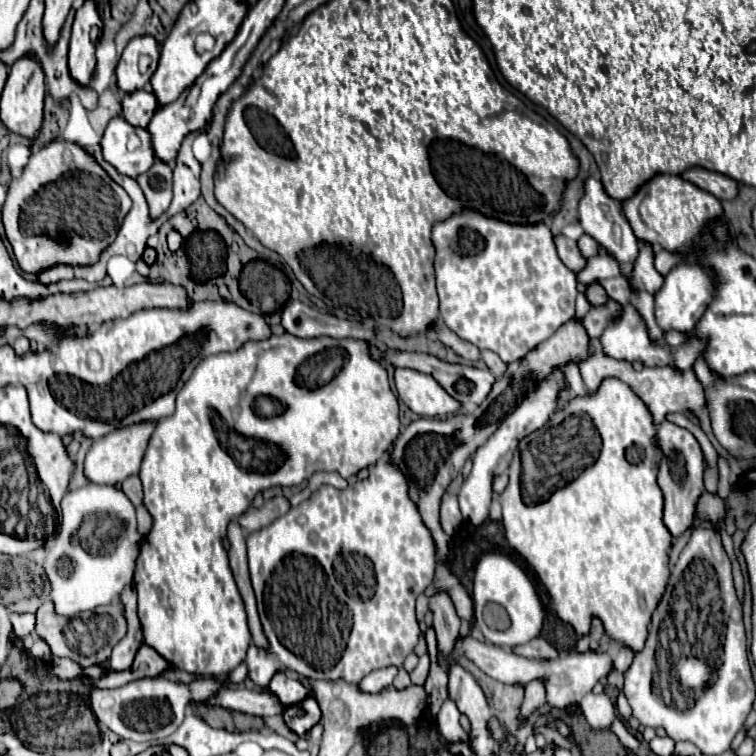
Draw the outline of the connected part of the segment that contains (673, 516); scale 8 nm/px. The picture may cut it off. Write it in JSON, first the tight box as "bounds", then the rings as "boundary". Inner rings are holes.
{"bounds":[659,421,703,537],"boundary":[[[669,421],[659,425],[659,447],[663,451],[659,465],[659,487],[665,495],[663,523],[673,537],[687,531],[695,519],[697,501],[703,493],[703,453],[697,439],[687,431]]]}

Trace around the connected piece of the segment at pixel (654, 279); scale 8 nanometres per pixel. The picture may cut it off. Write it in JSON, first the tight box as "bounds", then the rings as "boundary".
{"bounds":[629,241,663,295],"boundary":[[[647,241],[639,243],[639,255],[629,279],[635,291],[649,291],[651,295],[655,295],[663,287],[663,275],[653,265],[653,249]]]}

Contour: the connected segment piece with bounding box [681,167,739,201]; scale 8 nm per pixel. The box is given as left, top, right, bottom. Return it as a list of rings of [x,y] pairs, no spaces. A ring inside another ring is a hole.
[[[693,167],[687,169],[683,175],[683,179],[691,181],[693,185],[713,193],[717,199],[727,201],[727,199],[735,199],[739,195],[739,183],[727,175],[709,171],[709,169],[701,169],[701,167]]]

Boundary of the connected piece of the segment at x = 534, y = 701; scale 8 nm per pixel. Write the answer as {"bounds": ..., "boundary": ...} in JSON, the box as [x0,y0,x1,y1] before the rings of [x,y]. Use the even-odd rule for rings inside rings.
{"bounds":[521,679,545,719],"boundary":[[[543,679],[529,681],[525,687],[525,701],[521,705],[521,717],[523,719],[529,717],[541,705],[545,705],[545,681]]]}

